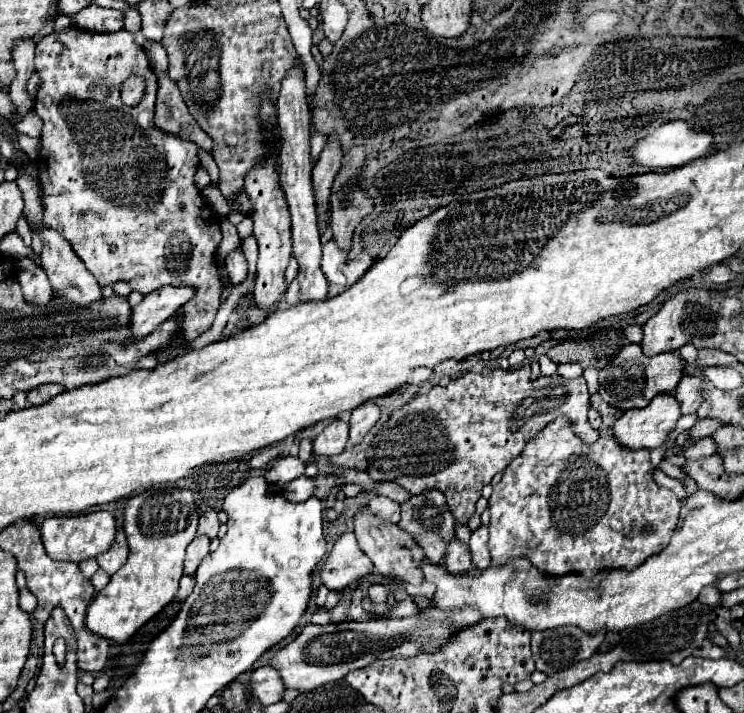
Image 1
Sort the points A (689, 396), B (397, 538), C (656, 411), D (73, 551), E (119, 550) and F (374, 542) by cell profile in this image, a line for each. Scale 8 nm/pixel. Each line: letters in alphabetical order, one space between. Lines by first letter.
A
B F
C
D
E

